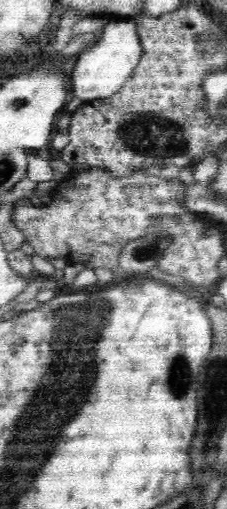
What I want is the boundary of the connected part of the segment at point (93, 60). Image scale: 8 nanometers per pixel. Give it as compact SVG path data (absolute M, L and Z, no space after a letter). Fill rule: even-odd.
M134 18L127 21L111 20L102 28L100 40L80 53L74 72L69 76L72 98L82 99L84 103L98 98L109 98L122 88L138 67L143 54L136 28Z

